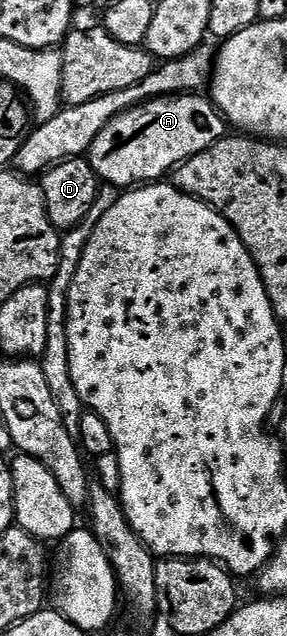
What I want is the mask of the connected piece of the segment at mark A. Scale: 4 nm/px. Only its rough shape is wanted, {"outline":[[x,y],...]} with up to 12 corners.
{"outline":[[206,95],[140,103],[106,124],[99,182],[158,183],[227,136]]}

